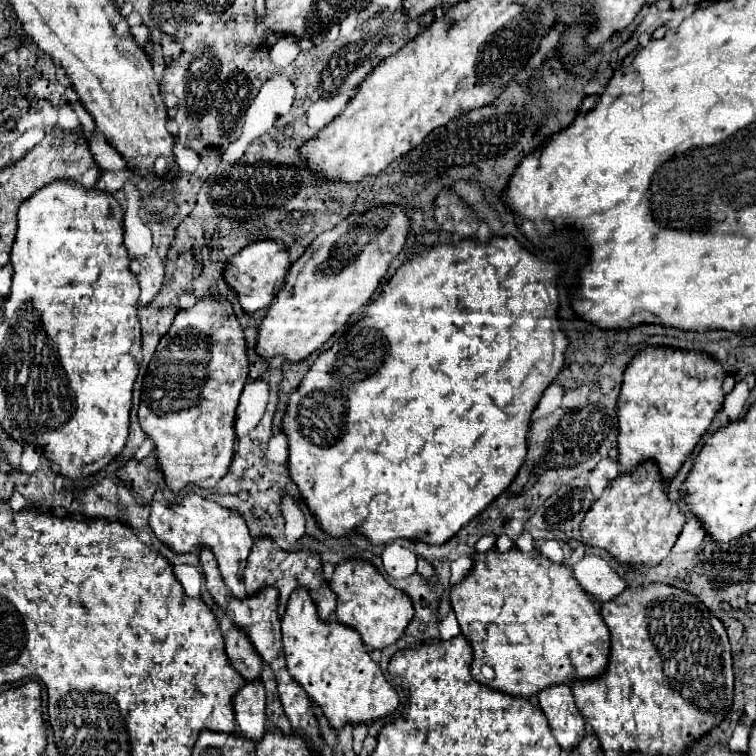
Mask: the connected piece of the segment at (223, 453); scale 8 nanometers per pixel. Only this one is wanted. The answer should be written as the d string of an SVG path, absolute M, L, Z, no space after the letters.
M210 296L200 298L192 308L180 310L170 326L170 330L160 340L152 362L148 364L142 396L138 406L140 428L156 446L158 466L164 474L166 486L172 492L180 492L188 484L200 488L214 488L216 482L228 472L236 434L234 434L234 414L238 398L248 376L248 354L244 342L244 330L238 324L232 306L226 302L214 302Z

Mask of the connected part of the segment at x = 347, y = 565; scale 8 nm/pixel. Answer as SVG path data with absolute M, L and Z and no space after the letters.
M346 560L338 564L334 570L330 588L338 600L338 606L334 612L336 620L344 626L354 628L362 636L362 642L364 646L368 646L368 650L384 650L396 644L396 640L404 634L406 626L414 616L410 598L402 590L392 588L370 562Z

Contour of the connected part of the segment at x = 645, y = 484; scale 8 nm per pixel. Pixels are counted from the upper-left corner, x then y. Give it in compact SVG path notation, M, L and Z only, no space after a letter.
M648 460L638 466L634 474L620 474L602 496L592 504L582 522L582 544L604 548L622 566L640 570L642 566L660 564L672 550L680 530L684 526L684 514L666 496L666 482L660 478L658 466Z

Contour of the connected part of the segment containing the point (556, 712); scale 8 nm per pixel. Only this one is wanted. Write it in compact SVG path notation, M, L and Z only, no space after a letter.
M552 686L538 694L538 706L548 718L550 730L562 750L570 752L586 736L586 722L574 704L570 686Z

